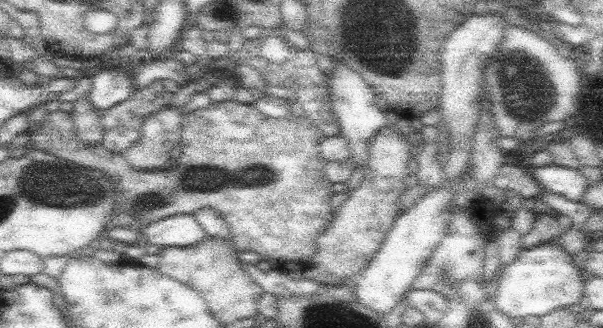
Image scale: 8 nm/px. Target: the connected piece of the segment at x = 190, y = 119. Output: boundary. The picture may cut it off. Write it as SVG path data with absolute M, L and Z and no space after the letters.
M238 102L212 103L211 106L190 112L182 120L182 141L173 164L159 170L155 178L165 184L151 184L151 172L133 169L122 153L114 153L101 142L96 145L85 144L77 135L77 128L69 111L58 109L50 112L45 122L30 135L30 141L37 150L48 152L63 160L71 161L81 167L91 167L103 171L116 182L118 194L117 212L134 214L141 219L139 229L168 216L194 214L200 208L217 209L228 222L234 249L239 253L257 252L263 265L268 268L288 272L302 272L310 266L310 260L317 252L317 239L332 223L331 197L334 195L332 182L326 177L327 161L320 151L325 134L312 124L307 115L296 117L289 113L283 118L261 116L254 103Z

